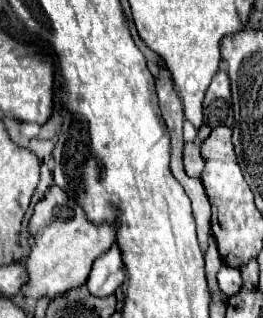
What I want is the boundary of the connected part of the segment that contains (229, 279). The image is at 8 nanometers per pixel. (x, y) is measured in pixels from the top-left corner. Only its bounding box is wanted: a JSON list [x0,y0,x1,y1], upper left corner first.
[218,266,242,296]

